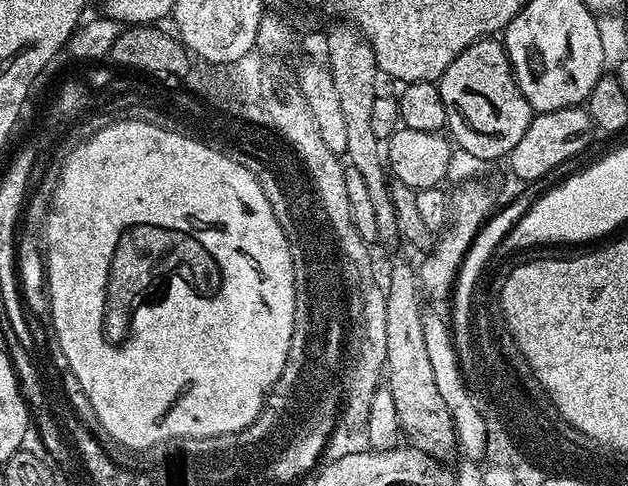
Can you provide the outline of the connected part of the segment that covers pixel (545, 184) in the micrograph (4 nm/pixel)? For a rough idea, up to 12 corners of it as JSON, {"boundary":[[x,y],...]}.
{"boundary":[[581,154],[524,183],[498,205],[470,244],[451,291],[453,347],[465,354],[463,327],[489,257],[548,190],[583,166]]}

